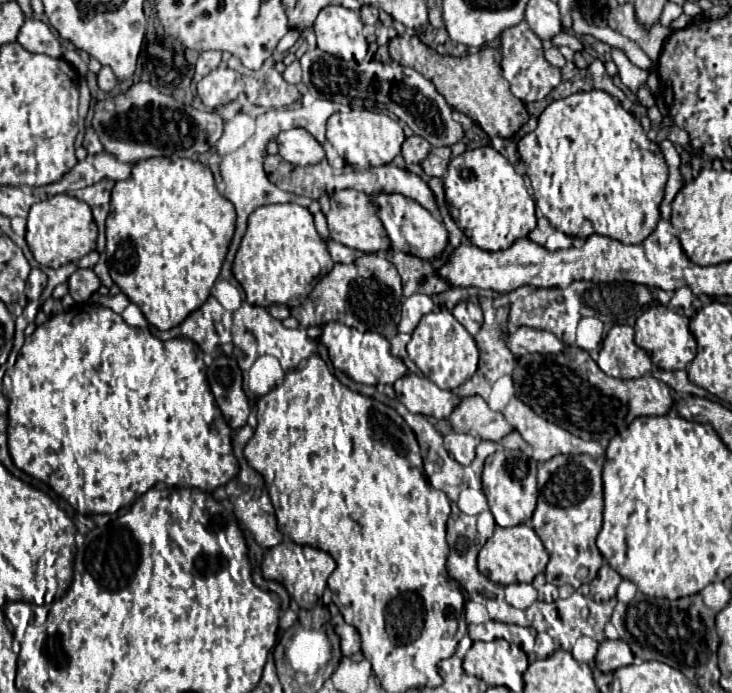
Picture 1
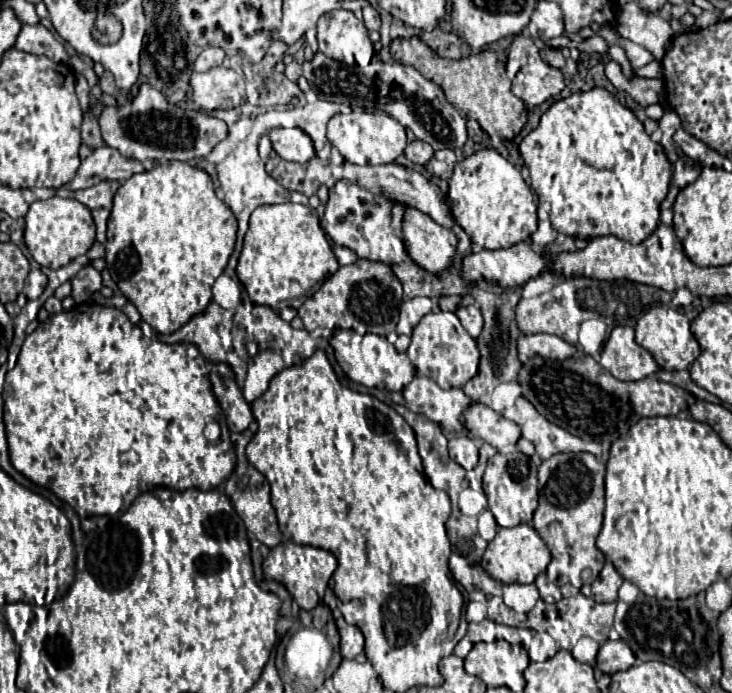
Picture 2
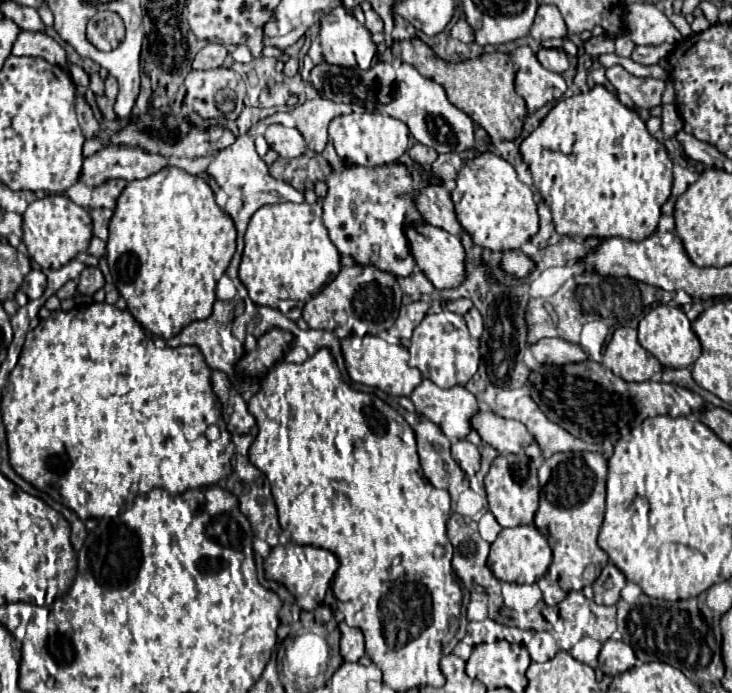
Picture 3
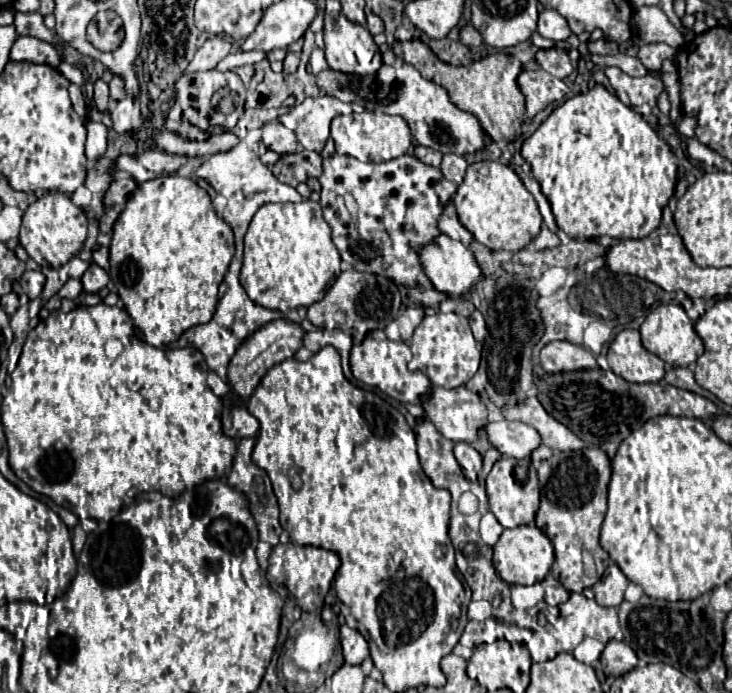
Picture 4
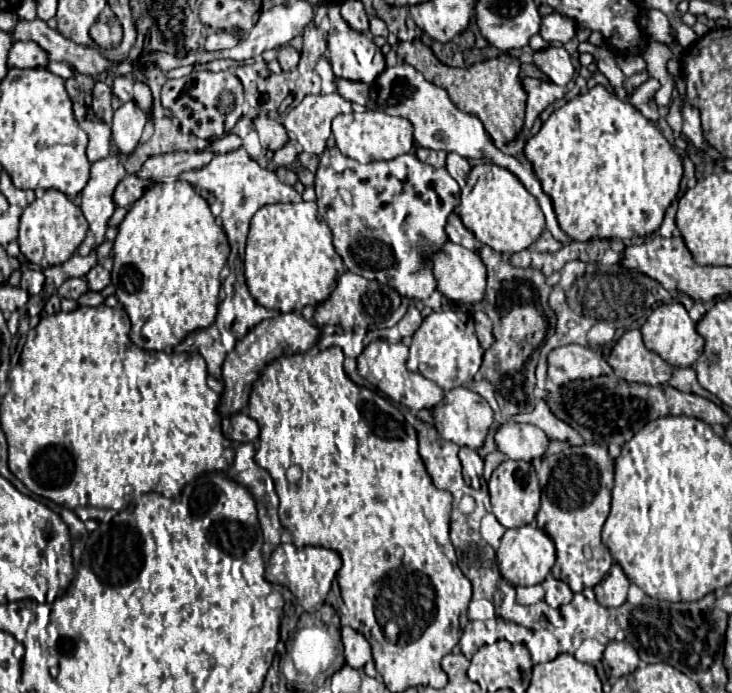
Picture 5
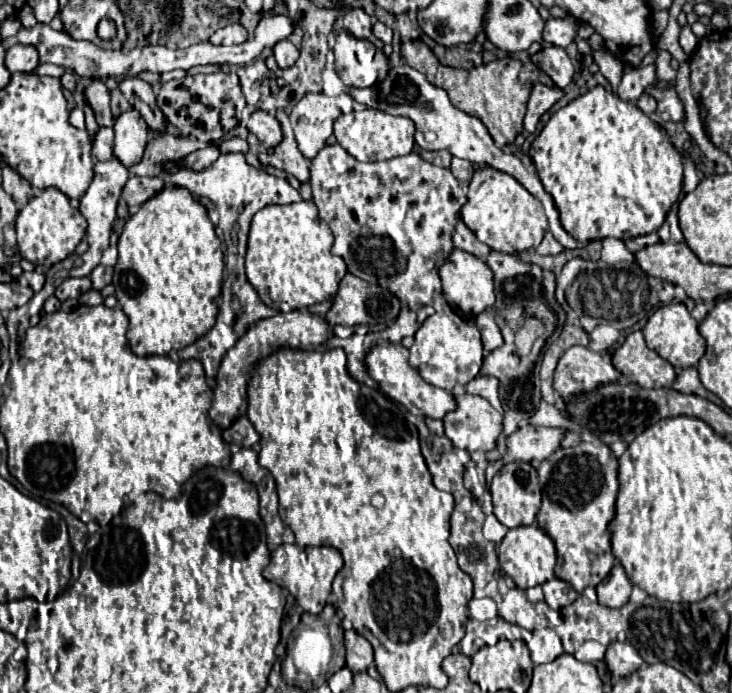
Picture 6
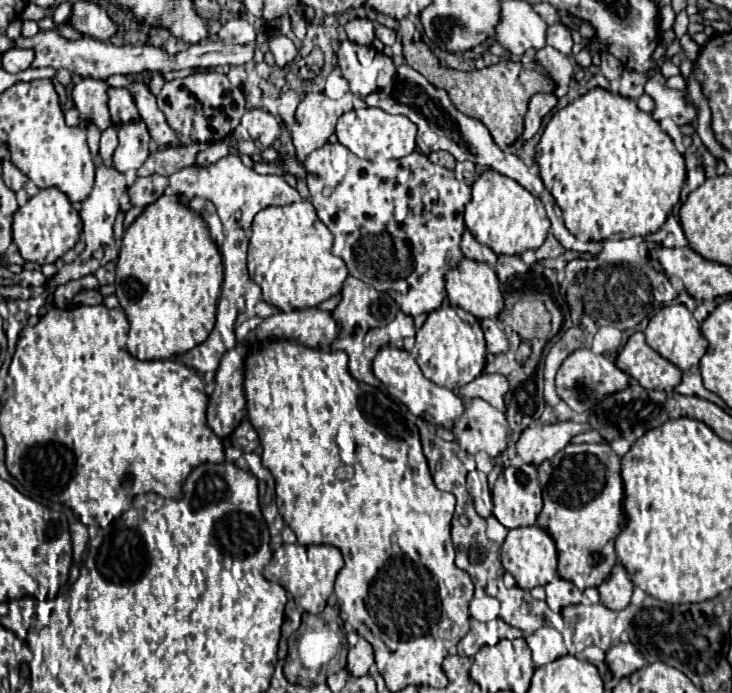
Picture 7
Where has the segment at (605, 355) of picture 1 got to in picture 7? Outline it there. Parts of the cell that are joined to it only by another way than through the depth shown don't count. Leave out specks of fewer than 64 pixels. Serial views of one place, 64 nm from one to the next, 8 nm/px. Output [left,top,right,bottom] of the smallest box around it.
[616,332,682,390]

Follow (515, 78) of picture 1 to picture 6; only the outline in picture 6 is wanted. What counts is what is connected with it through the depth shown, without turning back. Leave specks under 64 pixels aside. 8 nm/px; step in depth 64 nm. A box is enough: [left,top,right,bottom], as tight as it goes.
[524,82,564,132]

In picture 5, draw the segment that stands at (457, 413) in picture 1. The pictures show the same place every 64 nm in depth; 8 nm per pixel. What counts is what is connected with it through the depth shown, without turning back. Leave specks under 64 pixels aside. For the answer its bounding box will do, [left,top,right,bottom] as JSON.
[494,424,548,460]

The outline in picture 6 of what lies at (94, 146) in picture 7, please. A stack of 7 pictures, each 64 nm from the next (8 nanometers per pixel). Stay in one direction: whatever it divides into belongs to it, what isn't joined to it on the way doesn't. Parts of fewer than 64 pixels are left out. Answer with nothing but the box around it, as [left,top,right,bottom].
[83,103,99,141]

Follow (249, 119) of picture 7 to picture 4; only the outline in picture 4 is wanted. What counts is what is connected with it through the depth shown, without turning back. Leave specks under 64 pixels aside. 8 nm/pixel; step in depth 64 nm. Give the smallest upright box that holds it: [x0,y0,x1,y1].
[262,122,298,156]

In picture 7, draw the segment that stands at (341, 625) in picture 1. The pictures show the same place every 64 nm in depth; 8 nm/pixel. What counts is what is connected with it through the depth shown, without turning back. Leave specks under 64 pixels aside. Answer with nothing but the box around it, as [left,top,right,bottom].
[348,638,374,676]

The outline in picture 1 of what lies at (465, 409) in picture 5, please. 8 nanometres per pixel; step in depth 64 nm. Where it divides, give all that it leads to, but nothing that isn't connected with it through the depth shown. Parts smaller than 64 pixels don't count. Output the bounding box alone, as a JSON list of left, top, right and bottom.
[394,372,460,418]

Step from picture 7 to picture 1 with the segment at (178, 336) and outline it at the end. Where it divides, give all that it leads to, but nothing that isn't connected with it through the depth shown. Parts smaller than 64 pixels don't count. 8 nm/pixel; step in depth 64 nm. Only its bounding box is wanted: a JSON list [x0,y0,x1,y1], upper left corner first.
[106,156,236,330]

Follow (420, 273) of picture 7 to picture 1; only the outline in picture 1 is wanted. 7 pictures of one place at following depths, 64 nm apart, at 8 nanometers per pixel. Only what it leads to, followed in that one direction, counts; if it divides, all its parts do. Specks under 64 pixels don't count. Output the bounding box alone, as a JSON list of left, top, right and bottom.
[326,190,390,252]

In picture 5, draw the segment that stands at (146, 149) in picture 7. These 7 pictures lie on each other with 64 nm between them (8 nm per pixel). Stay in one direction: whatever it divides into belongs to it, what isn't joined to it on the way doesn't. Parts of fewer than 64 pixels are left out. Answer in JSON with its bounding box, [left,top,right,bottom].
[112,102,148,154]

